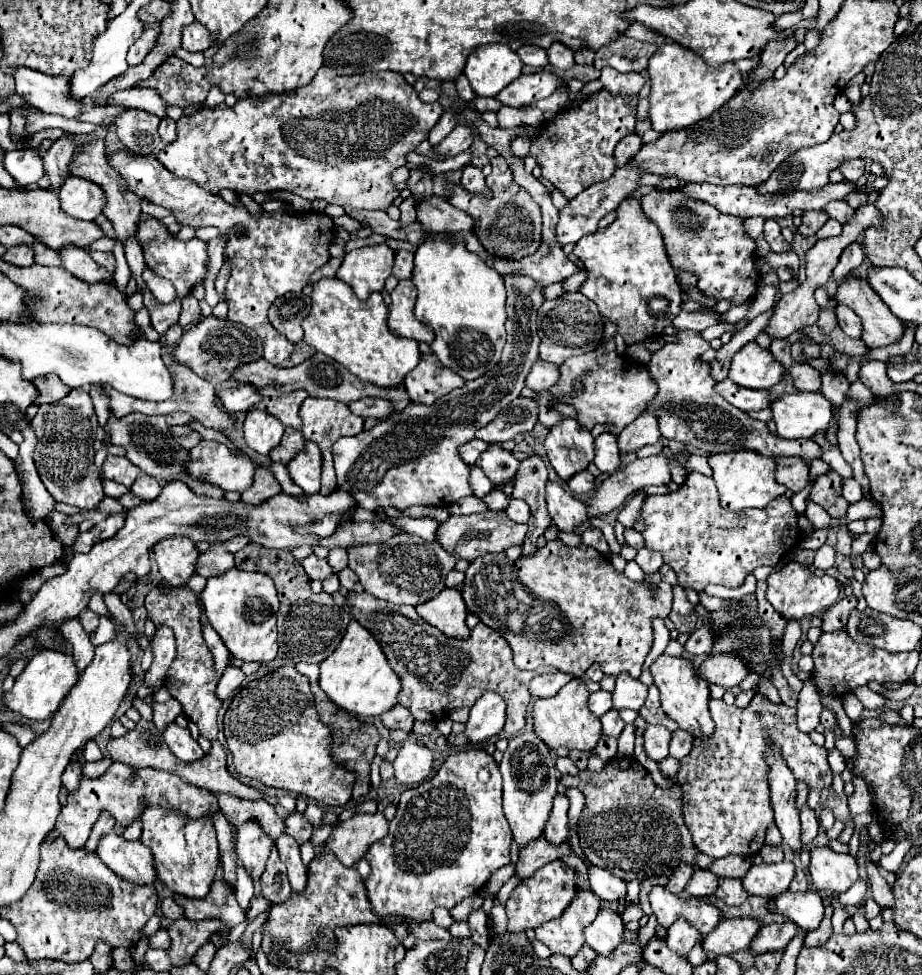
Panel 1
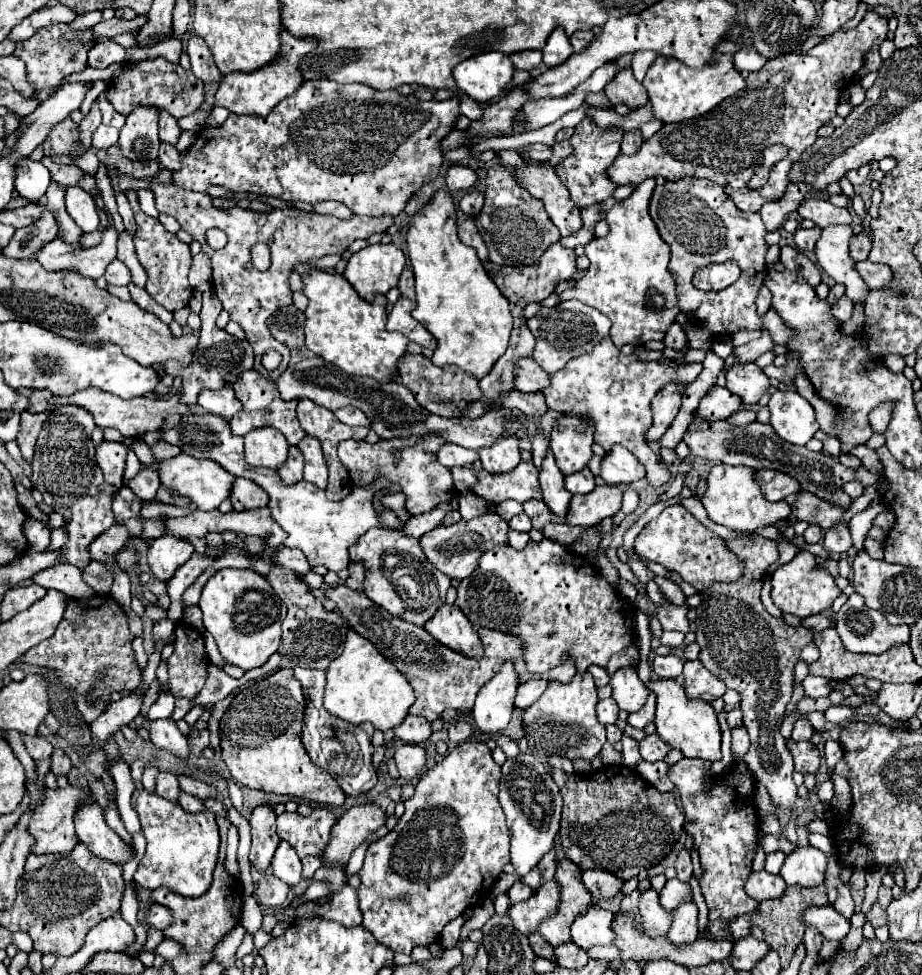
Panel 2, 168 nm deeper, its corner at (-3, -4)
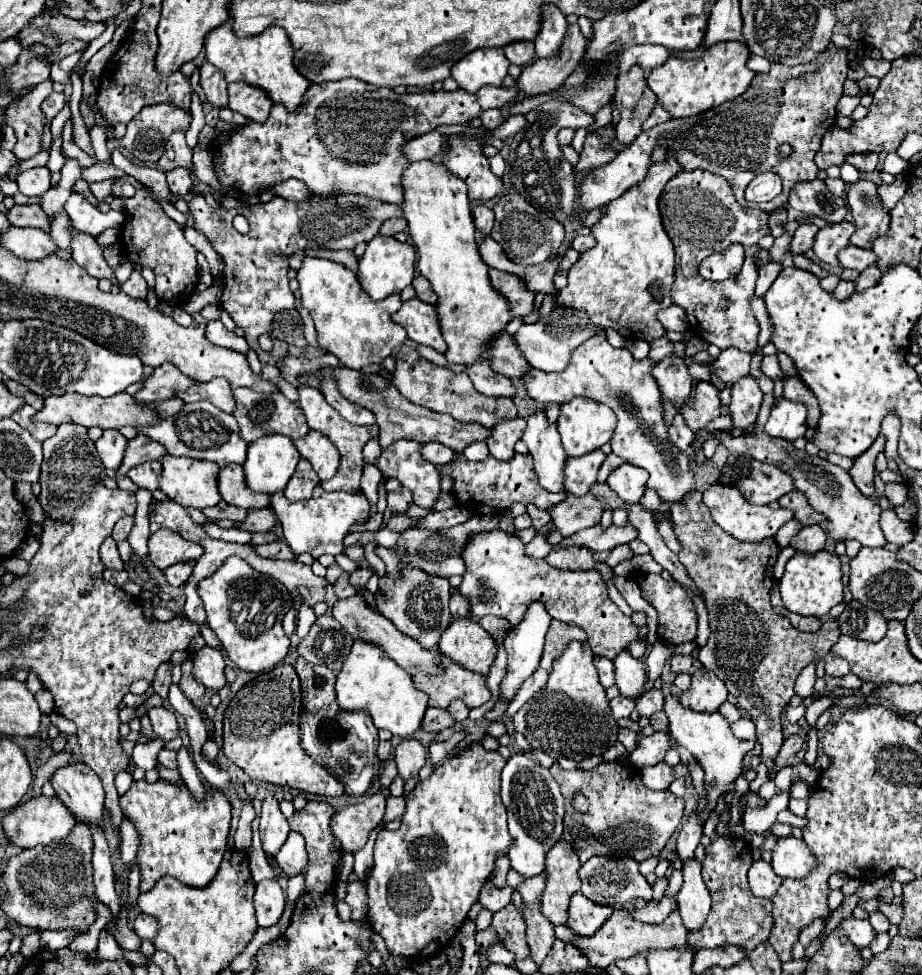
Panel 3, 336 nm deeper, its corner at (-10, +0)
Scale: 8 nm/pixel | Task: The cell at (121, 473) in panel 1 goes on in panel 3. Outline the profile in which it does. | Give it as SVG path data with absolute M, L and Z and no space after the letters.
M105 429L103 431L103 435L101 435L101 439L97 439L95 447L97 447L99 457L107 469L117 471L117 467L121 467L121 459L125 455L127 443L129 441L117 429Z

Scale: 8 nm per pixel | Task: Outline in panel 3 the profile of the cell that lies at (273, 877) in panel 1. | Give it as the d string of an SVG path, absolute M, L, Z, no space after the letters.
M265 879L257 883L255 891L255 915L259 927L271 927L279 921L285 907L285 891L279 881Z

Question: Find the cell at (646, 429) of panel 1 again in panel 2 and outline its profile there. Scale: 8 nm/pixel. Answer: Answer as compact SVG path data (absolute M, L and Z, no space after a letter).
M670 383L656 393L656 397L652 399L652 427L646 433L648 441L660 439L666 433L666 429L674 421L680 405L682 405L682 393L680 393L678 385Z

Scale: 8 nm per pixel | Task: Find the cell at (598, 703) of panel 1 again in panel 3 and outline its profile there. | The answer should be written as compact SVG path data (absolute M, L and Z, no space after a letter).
M617 695L615 699L609 701L609 707L611 707L613 717L615 717L615 719L621 719L621 717L629 717L629 713L635 709L635 701Z

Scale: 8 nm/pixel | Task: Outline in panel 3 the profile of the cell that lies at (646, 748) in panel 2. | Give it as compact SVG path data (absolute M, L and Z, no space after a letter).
M655 731L651 737L643 737L637 743L637 749L629 753L629 763L635 765L637 769L647 765L657 765L659 761L663 761L669 747L671 747L669 735Z

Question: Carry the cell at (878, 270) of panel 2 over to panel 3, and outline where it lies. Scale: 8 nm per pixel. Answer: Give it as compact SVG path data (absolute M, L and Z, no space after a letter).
M849 245L847 249L843 249L839 253L839 261L845 269L855 269L855 271L865 271L871 265L877 265L877 257L873 251L867 249L857 249L853 245Z

